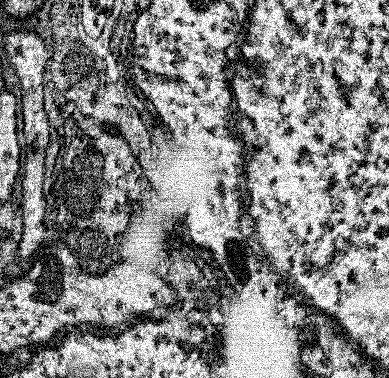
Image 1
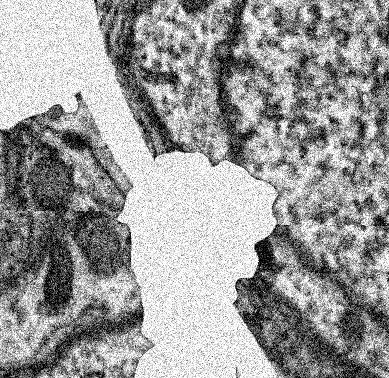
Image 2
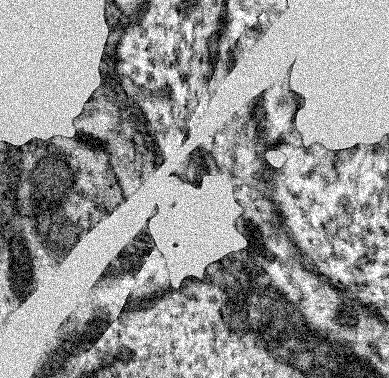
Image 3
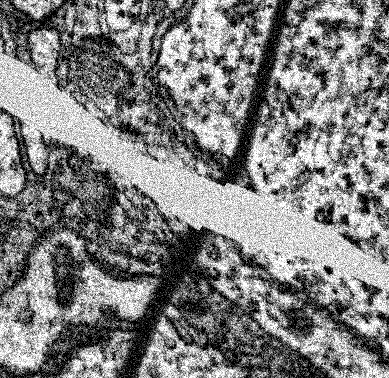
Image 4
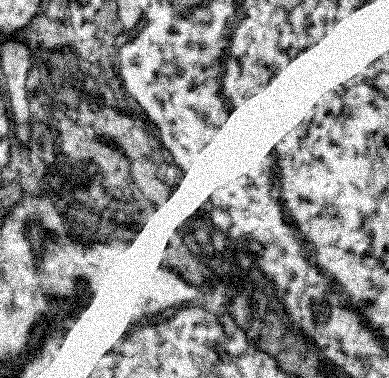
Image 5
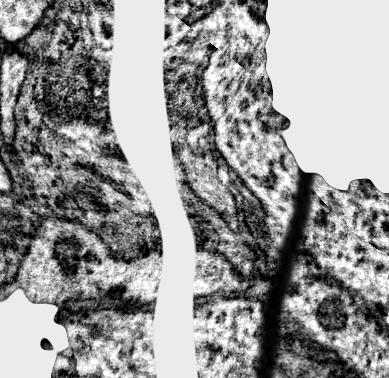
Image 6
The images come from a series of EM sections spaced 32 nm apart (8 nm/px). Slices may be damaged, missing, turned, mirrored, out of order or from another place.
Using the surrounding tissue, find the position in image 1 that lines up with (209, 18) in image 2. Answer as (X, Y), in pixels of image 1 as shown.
(219, 19)

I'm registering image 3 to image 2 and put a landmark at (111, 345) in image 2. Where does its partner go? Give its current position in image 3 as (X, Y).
(140, 324)

